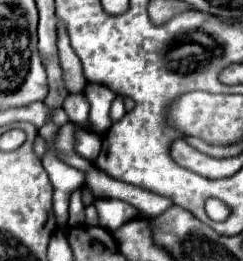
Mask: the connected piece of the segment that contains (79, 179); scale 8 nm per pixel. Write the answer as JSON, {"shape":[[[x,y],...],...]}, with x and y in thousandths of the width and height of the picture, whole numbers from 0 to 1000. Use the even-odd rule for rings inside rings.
{"shape":[[[214,579],[189,586],[189,602],[173,609],[173,632],[181,632],[189,663],[206,670],[206,693],[214,693],[214,716],[222,716],[222,824],[230,824],[230,854],[239,854],[239,870],[272,870],[288,747],[346,709],[354,663],[272,632],[272,625],[255,625]]]}

